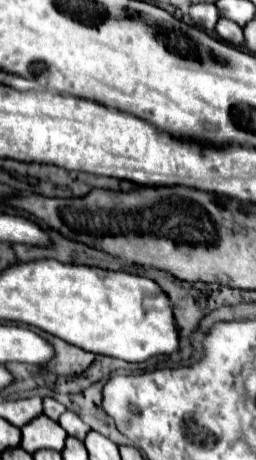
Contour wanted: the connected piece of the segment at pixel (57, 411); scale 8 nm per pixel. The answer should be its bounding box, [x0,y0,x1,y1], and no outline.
[44,398,66,420]

